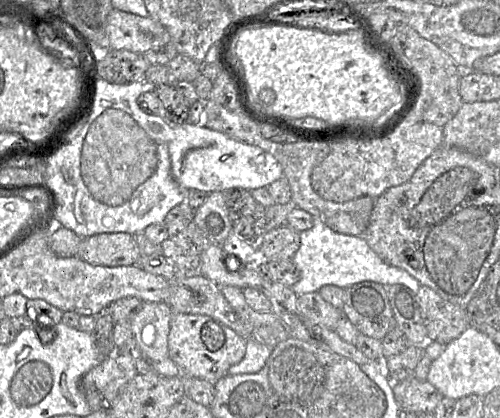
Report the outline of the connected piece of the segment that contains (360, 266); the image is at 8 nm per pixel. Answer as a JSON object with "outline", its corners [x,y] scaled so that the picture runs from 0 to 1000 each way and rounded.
{"outline":[[[628,524],[624,545],[598,557],[600,591],[584,622],[600,651],[600,667],[582,687],[594,706],[636,699],[650,682],[692,691],[730,672],[764,682],[804,679],[832,701],[842,687],[838,672],[816,651],[766,624],[740,593],[728,565],[680,560],[640,524]]]}

